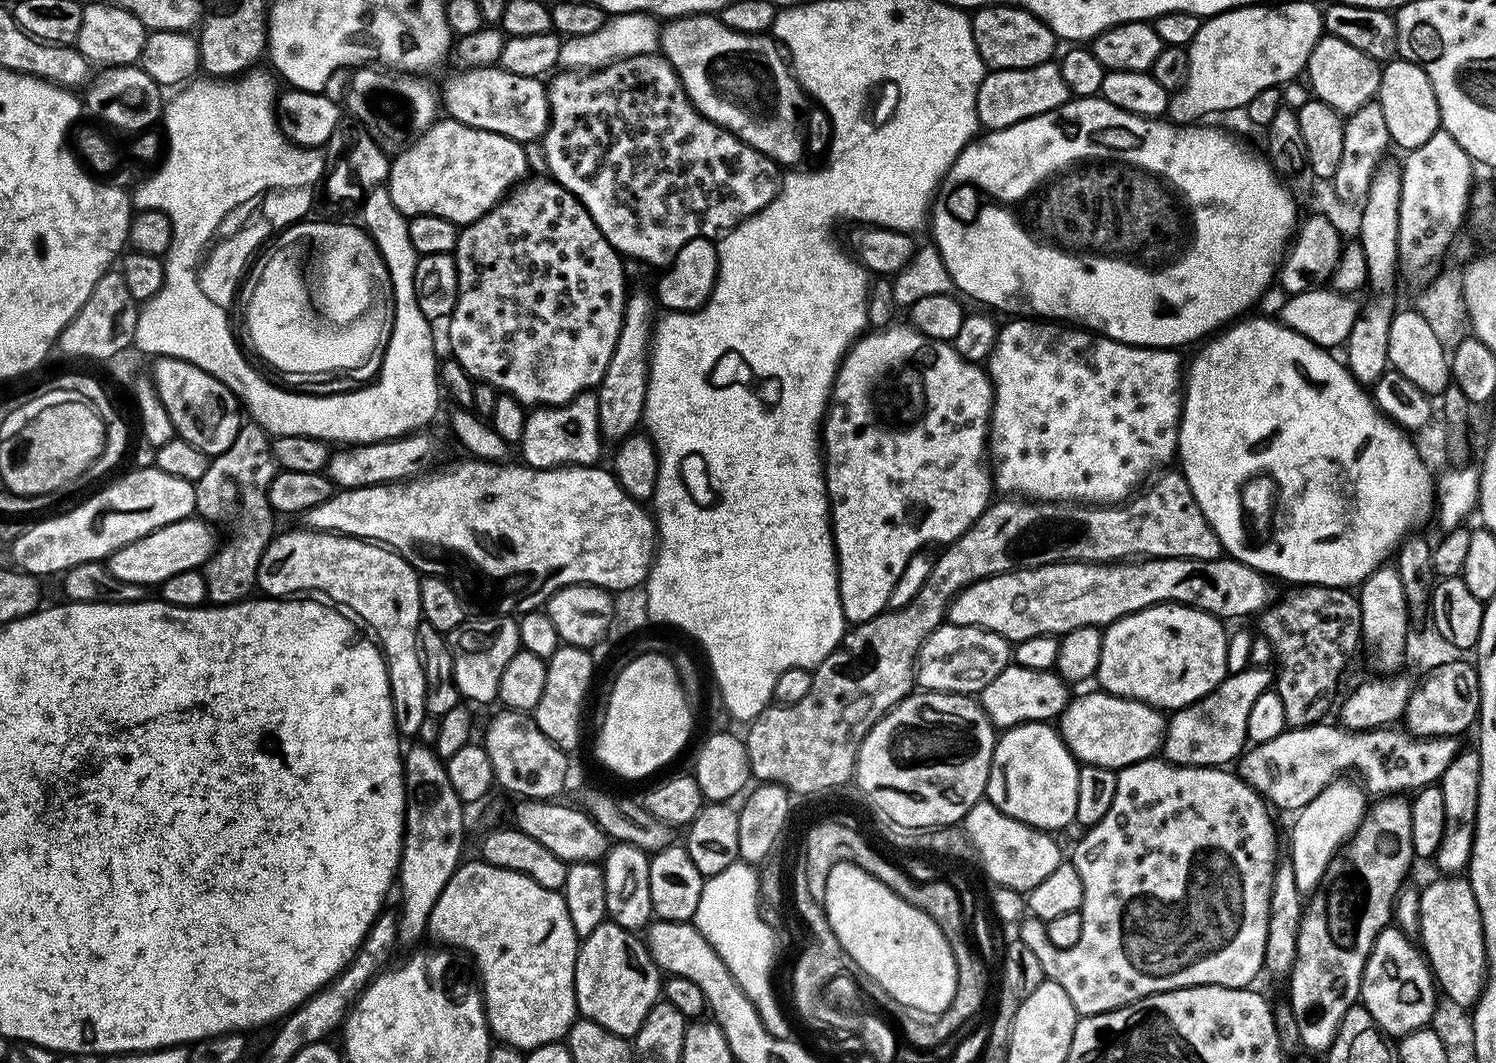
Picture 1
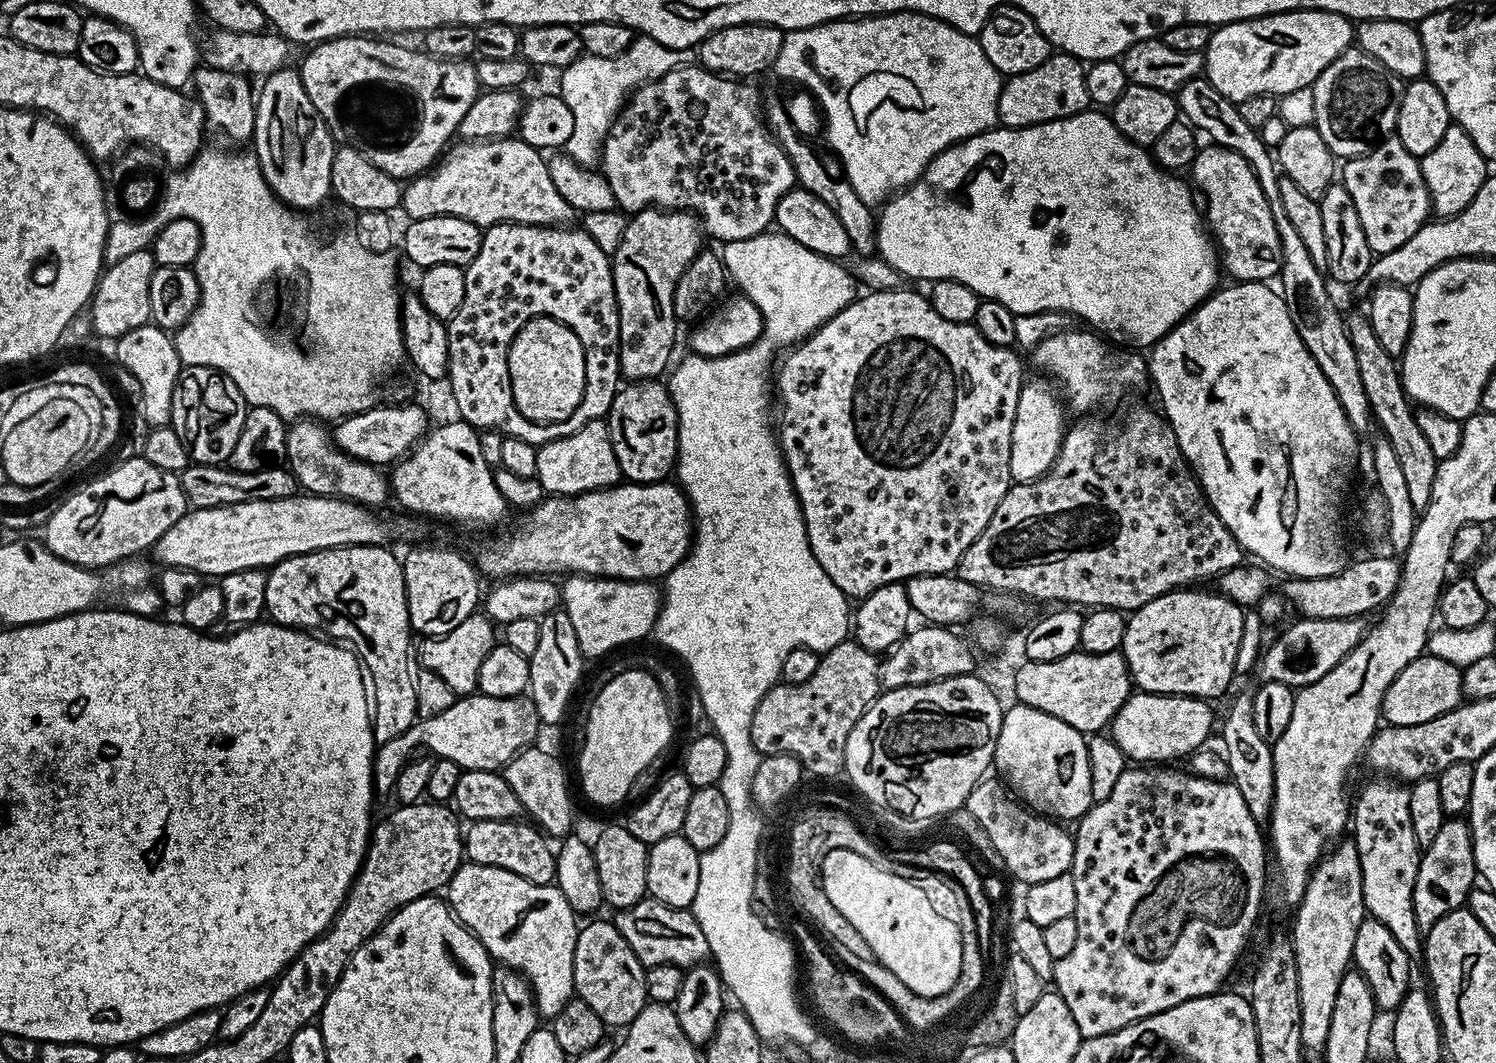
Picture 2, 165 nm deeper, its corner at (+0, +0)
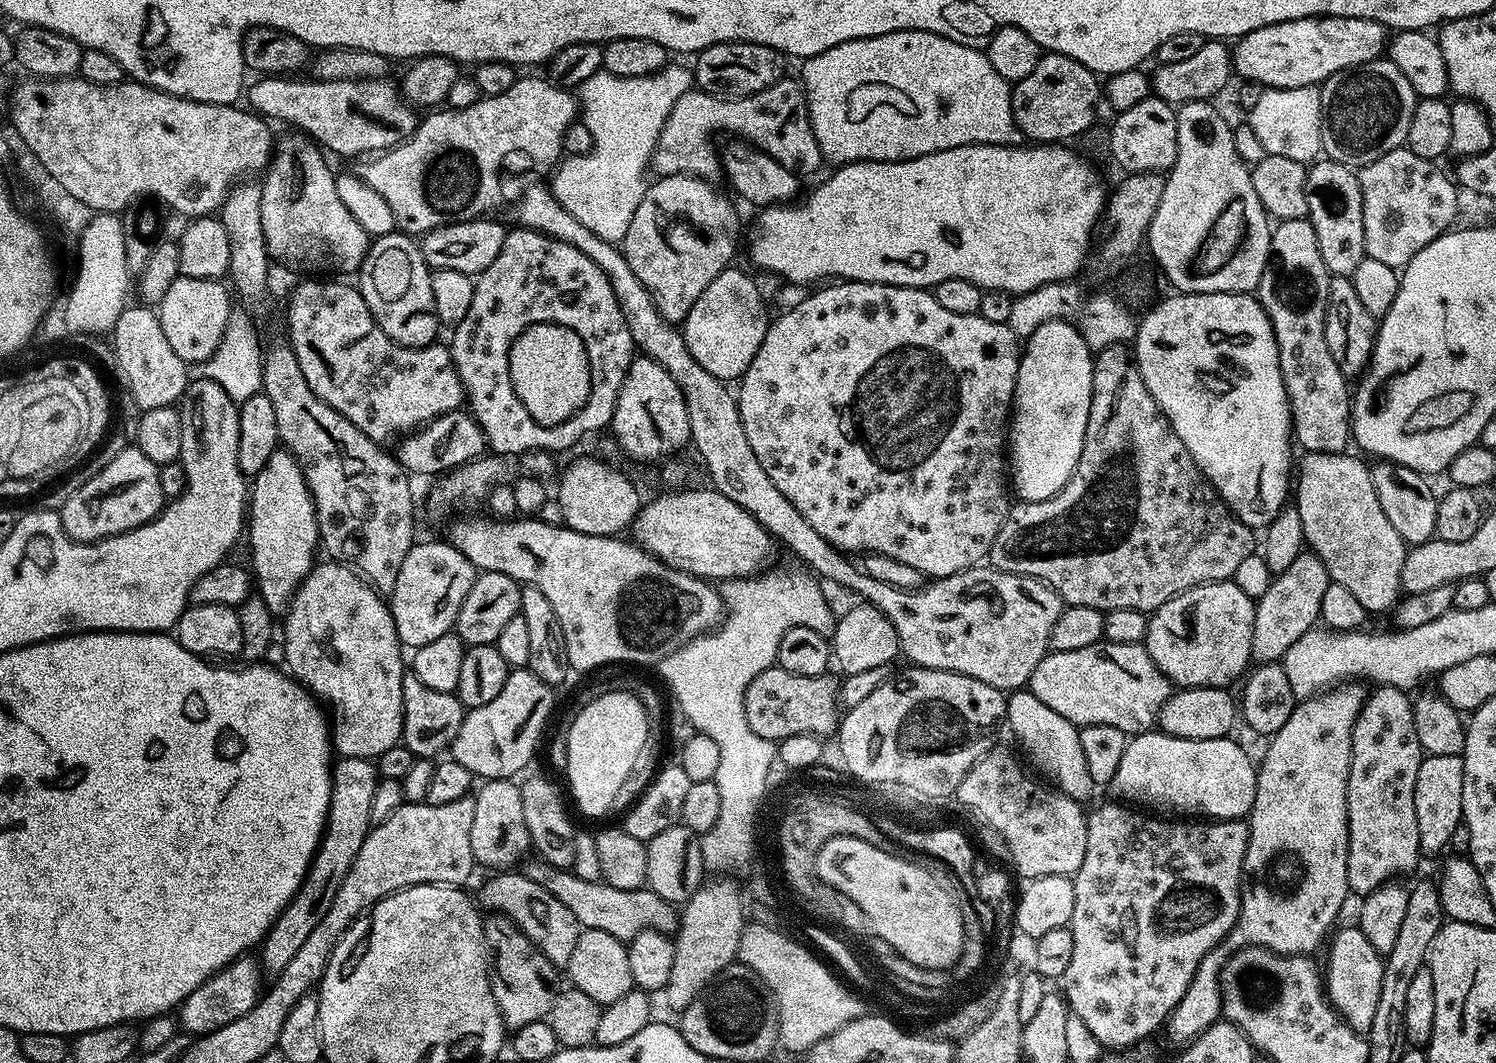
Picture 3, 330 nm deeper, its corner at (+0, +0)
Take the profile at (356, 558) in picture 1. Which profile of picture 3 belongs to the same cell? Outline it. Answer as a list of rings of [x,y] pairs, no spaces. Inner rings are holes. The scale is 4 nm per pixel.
[[[317,563],[313,567],[292,595],[292,601],[283,613],[284,660],[288,663],[287,671],[299,683],[325,705],[332,704],[336,711],[340,720],[333,719],[330,724],[333,749],[340,756],[375,758],[382,754],[382,750],[390,750],[390,746],[399,744],[402,740],[402,678],[406,671],[406,656],[403,656],[405,653],[396,633],[392,609],[386,603],[385,597],[348,565],[327,563]]]

